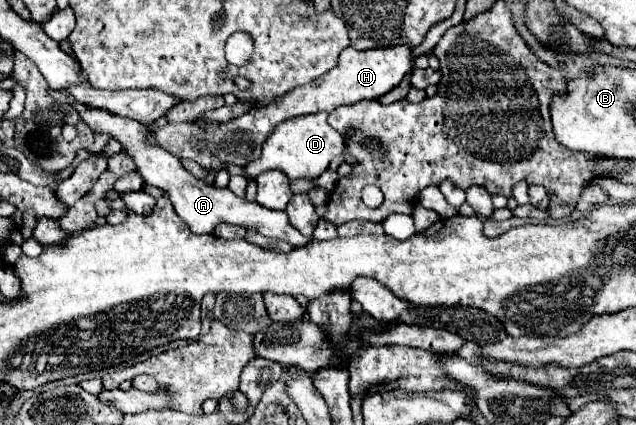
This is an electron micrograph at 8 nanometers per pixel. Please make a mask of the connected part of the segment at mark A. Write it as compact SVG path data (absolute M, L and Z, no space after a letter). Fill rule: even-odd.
M73 105L73 107L77 109L77 113L83 117L83 121L93 131L107 133L123 145L123 151L129 153L135 159L135 163L139 167L139 173L143 175L145 183L151 185L151 187L157 187L157 189L161 189L163 193L169 195L169 199L175 207L175 213L189 225L191 231L199 233L199 235L211 235L215 231L215 225L233 223L233 225L241 225L241 227L247 227L247 229L255 229L265 237L287 241L291 247L303 247L303 245L311 243L309 237L303 237L295 227L289 225L285 211L271 211L267 207L261 207L259 203L251 203L247 199L237 197L229 189L217 189L215 185L207 185L201 179L193 177L189 171L183 169L181 161L175 155L171 155L169 151L165 151L159 145L149 141L151 135L153 135L151 127L141 125L139 121L131 121L131 119L125 119L125 117L103 113L99 109L91 109L87 105Z

